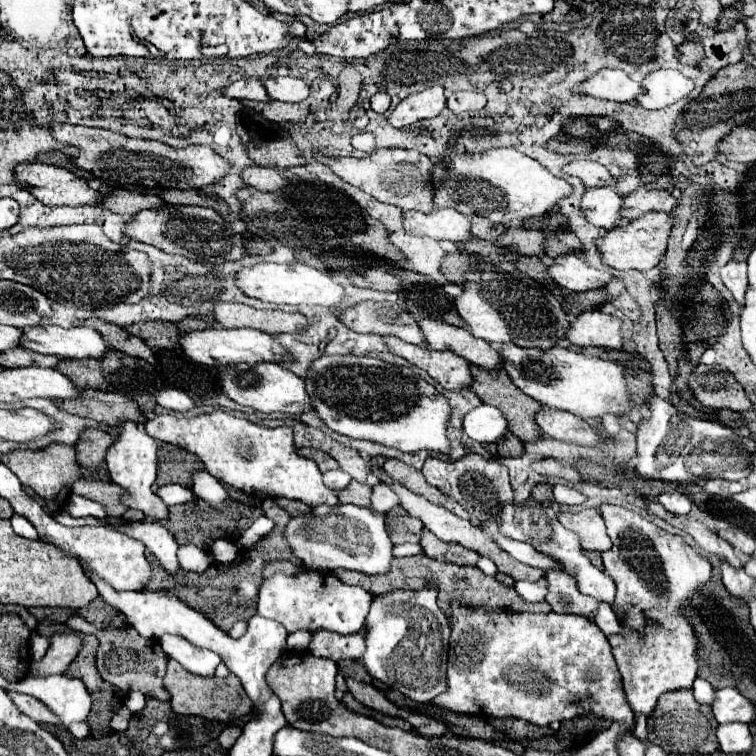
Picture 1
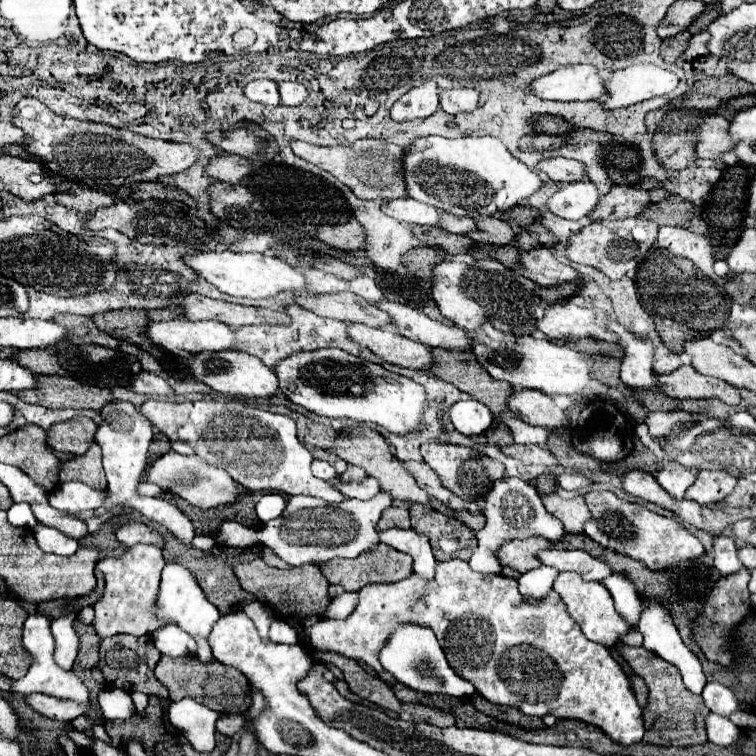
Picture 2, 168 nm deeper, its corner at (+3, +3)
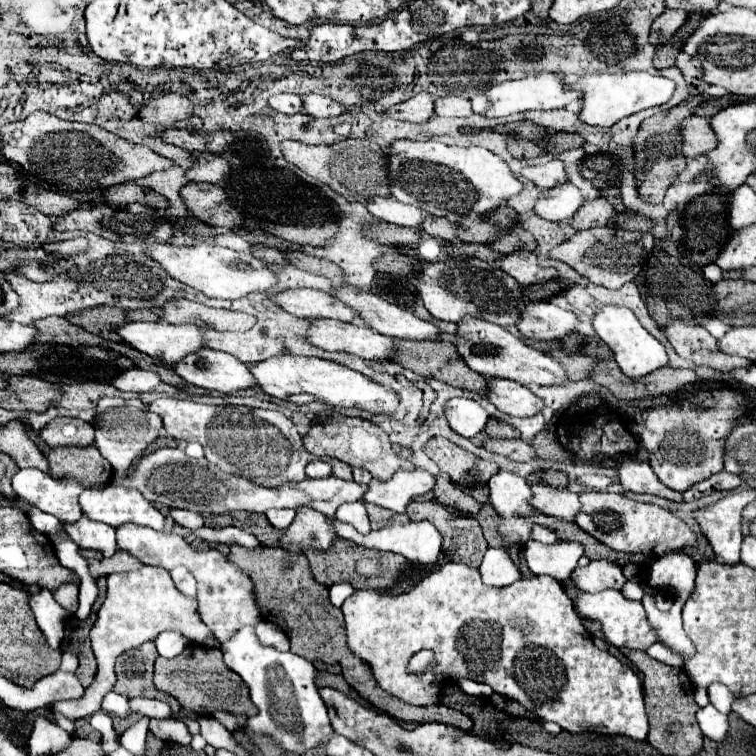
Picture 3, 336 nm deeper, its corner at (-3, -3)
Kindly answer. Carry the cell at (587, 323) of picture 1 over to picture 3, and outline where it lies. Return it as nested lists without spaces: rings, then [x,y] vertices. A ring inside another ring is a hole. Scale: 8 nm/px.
[[[550,301],[528,303],[516,329],[530,339],[562,339],[576,331],[578,317],[572,311],[560,309]]]

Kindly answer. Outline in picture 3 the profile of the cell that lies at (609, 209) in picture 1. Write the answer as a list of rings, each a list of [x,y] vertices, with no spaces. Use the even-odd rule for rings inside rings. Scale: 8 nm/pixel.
[[[566,183],[566,185],[556,185],[552,189],[542,191],[532,211],[538,217],[548,221],[568,221],[582,203],[584,199],[580,195],[580,189]]]

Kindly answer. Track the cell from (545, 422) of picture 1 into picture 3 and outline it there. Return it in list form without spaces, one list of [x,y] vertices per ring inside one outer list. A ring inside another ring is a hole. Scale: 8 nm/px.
[[[498,377],[486,379],[484,397],[502,413],[514,417],[532,417],[534,413],[540,413],[544,407],[544,403],[528,387]]]

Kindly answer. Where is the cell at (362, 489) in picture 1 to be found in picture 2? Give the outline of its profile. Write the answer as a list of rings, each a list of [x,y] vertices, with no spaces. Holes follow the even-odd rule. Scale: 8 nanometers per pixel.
[[[348,465],[348,469],[340,475],[340,481],[342,481],[342,483],[362,481],[362,479],[366,479],[366,471],[362,471],[360,467],[354,467],[354,465]]]

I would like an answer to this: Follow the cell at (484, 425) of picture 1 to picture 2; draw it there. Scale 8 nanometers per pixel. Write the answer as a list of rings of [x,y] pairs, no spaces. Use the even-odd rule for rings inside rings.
[[[466,399],[452,405],[450,419],[460,433],[474,437],[474,435],[482,435],[490,427],[492,411],[476,399]]]

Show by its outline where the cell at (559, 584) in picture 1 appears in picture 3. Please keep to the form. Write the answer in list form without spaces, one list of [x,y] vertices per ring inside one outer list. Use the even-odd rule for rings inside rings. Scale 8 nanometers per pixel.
[[[602,591],[602,593],[580,593],[578,601],[576,601],[576,611],[592,621],[600,621],[602,623],[602,631],[608,639],[608,643],[612,643],[614,647],[628,647],[628,649],[648,649],[650,645],[658,643],[656,631],[652,629],[652,625],[648,625],[648,617],[644,613],[642,601],[632,601],[628,597],[624,597],[620,591]]]

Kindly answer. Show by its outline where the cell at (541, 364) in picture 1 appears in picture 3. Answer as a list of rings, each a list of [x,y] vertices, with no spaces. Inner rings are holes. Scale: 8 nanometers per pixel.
[[[464,317],[464,321],[456,323],[456,351],[458,355],[468,363],[470,369],[484,377],[502,377],[502,379],[512,379],[520,385],[556,385],[556,383],[566,383],[566,373],[562,365],[548,357],[542,351],[536,351],[528,345],[524,345],[518,337],[514,337],[510,331],[506,331],[500,325],[494,325],[490,321],[478,319],[478,317]]]

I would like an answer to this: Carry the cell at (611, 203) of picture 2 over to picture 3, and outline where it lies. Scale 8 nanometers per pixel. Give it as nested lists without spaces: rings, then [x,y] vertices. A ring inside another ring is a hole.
[[[598,197],[594,201],[588,201],[584,203],[576,217],[572,217],[570,225],[576,229],[576,231],[582,231],[582,229],[592,229],[592,227],[604,227],[604,225],[610,225],[612,219],[614,219],[616,211],[612,209],[612,205],[604,199],[604,197]]]

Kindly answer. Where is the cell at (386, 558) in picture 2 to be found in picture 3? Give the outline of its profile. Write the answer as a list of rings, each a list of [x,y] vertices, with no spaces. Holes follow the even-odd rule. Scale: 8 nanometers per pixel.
[[[338,537],[334,539],[334,545],[328,551],[306,549],[304,555],[310,561],[310,569],[314,573],[314,579],[326,587],[346,581],[354,589],[388,589],[394,585],[394,581],[400,577],[400,573],[406,567],[406,559],[402,555],[366,549],[366,547],[360,547],[348,539],[338,539]]]

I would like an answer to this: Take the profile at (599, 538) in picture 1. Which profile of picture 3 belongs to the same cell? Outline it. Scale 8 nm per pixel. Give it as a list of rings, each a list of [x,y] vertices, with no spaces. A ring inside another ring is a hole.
[[[532,483],[530,489],[532,489],[532,507],[536,507],[544,515],[574,521],[576,513],[580,511],[578,495],[566,487],[560,489],[550,487],[546,483]]]

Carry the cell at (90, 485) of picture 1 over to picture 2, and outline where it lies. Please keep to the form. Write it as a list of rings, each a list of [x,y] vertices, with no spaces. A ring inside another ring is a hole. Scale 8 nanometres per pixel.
[[[94,443],[84,455],[74,457],[62,463],[60,481],[80,481],[98,491],[106,489],[106,477],[102,469],[102,453],[100,447]]]

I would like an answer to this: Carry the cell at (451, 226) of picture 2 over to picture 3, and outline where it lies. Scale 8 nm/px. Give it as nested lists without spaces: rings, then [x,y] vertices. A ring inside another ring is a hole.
[[[426,215],[426,221],[422,221],[420,227],[422,227],[428,235],[440,237],[440,239],[444,239],[444,241],[448,241],[448,243],[456,243],[456,241],[458,241],[458,239],[456,239],[456,227],[454,227],[448,219],[444,219],[444,217]]]

